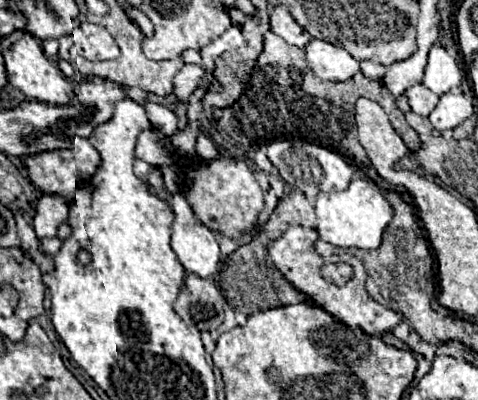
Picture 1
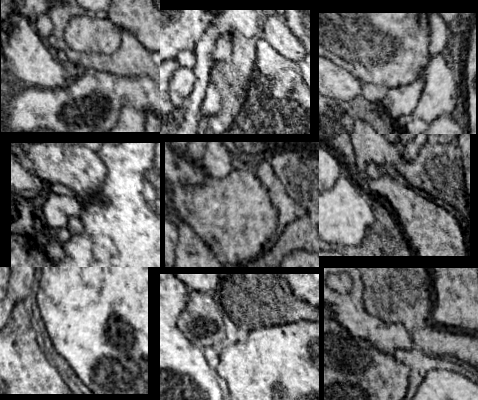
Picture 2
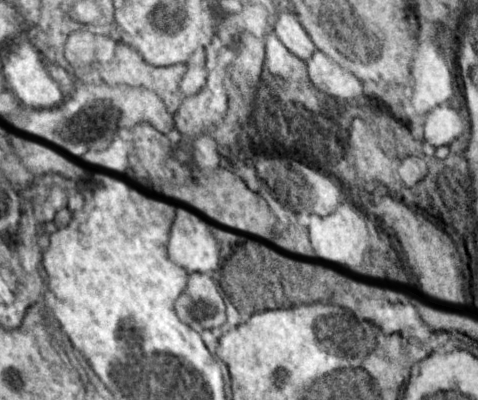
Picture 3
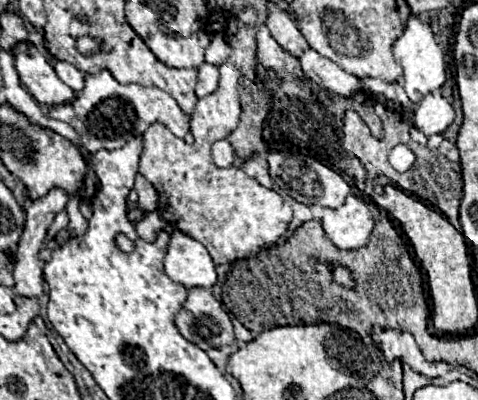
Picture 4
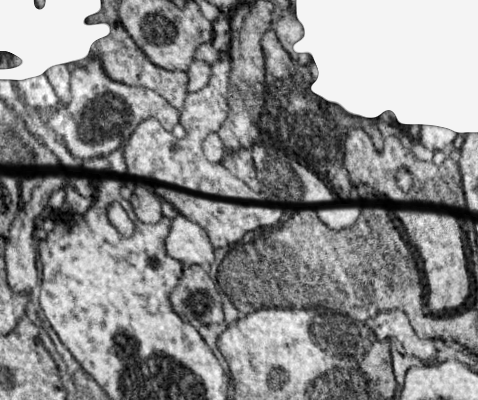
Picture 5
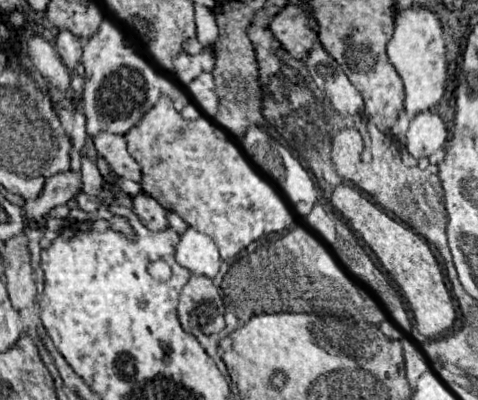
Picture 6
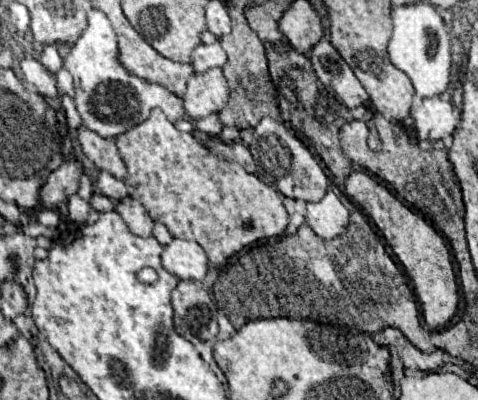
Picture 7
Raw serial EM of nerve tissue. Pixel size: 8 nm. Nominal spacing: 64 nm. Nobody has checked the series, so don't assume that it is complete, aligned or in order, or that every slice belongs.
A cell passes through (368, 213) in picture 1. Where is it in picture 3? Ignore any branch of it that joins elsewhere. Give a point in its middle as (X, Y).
(343, 238)

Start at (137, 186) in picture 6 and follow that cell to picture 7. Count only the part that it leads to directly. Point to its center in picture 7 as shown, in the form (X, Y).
(111, 187)

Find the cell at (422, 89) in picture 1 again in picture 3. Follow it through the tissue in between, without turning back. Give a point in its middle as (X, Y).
(417, 126)

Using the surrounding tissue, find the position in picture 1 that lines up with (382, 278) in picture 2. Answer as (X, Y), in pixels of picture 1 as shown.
(381, 265)

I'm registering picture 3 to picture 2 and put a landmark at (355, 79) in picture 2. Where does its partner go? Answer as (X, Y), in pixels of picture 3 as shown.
(353, 74)

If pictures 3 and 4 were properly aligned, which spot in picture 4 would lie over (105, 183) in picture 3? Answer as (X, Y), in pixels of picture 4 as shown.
(104, 205)

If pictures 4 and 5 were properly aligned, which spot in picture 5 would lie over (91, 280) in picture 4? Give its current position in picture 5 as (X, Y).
(88, 261)

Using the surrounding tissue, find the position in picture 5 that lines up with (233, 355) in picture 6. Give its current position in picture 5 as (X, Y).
(233, 348)

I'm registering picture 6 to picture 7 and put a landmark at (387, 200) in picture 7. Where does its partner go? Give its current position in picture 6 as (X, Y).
(368, 213)

